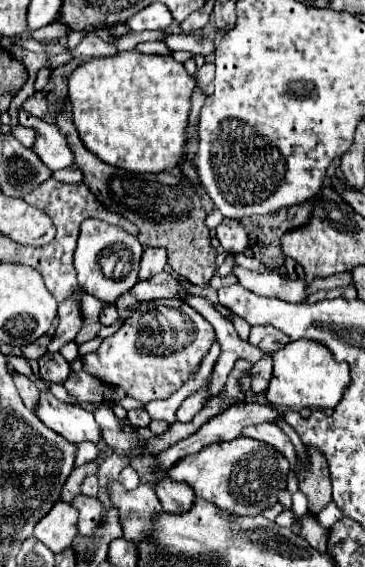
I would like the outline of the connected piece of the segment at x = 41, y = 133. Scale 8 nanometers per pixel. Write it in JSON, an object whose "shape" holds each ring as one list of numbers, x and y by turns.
{"shape":[[22,107,18,109,18,125,36,129,38,137,34,143,34,151,52,171,74,165,74,153,66,141,66,135,62,135,56,125,28,115]]}

